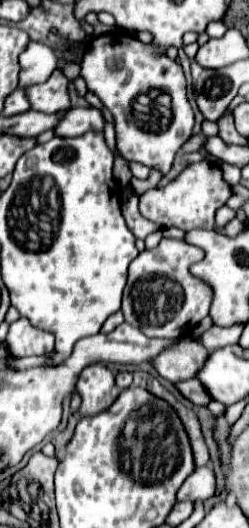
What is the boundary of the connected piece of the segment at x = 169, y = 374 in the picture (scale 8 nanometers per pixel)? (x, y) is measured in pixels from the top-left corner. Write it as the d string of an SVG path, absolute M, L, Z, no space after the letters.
M181 338L179 342L161 350L151 360L151 364L161 378L169 382L179 382L179 380L195 378L195 370L203 366L207 354L209 352L199 342L193 342L191 338Z

